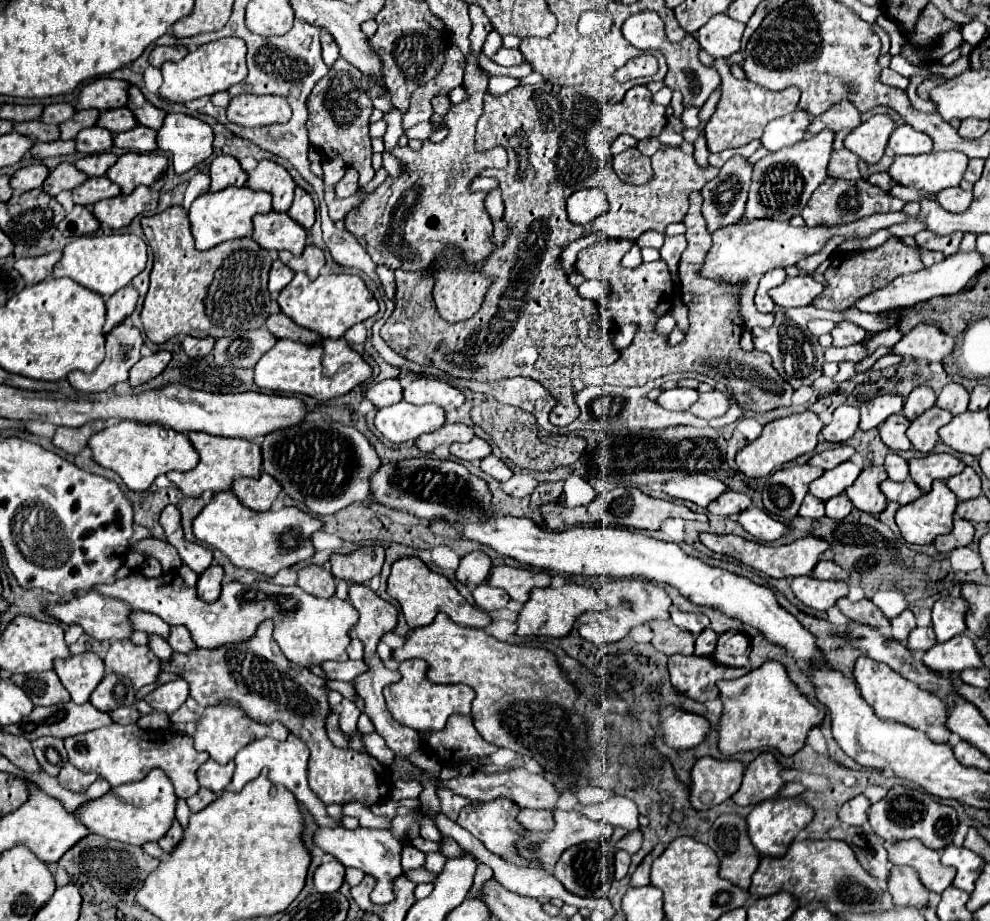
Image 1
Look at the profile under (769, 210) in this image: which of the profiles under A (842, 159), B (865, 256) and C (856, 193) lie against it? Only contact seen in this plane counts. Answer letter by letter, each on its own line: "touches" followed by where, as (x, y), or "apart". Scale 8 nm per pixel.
A: touches (828, 162)
B: apart
C: touches (812, 194)

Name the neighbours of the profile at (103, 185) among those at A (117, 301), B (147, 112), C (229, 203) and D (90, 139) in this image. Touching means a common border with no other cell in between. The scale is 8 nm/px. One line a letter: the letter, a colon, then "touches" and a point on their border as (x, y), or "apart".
A: apart
B: apart
C: apart
D: apart

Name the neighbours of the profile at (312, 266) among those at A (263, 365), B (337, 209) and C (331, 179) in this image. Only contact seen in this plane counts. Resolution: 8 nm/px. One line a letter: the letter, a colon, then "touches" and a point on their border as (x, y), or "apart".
A: apart
B: apart
C: apart

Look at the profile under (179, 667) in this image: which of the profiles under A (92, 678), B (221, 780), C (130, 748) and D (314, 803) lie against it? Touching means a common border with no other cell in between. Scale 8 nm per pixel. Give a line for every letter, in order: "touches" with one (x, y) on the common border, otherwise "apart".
A: apart
B: apart
C: apart
D: touches (307, 769)

